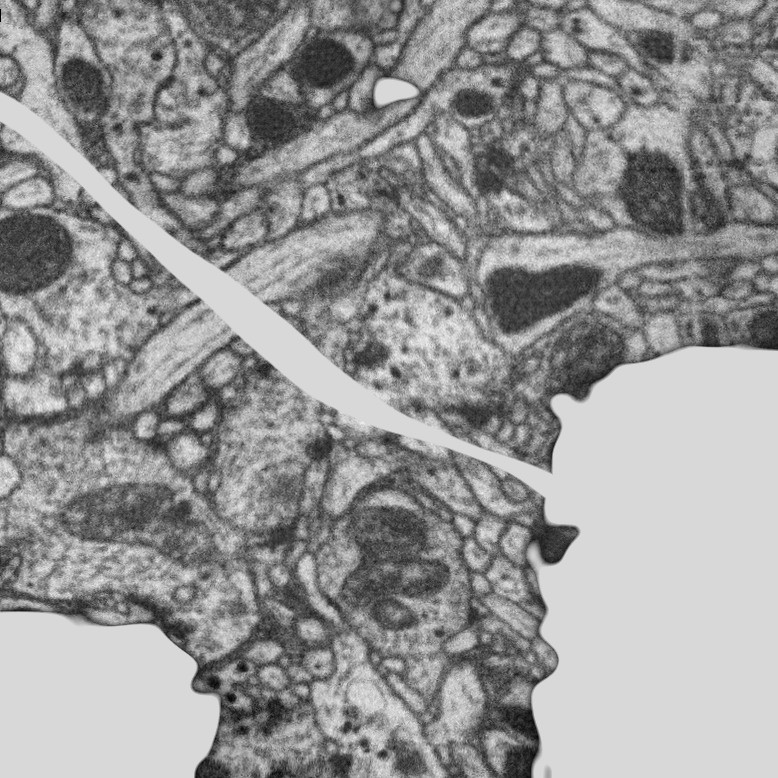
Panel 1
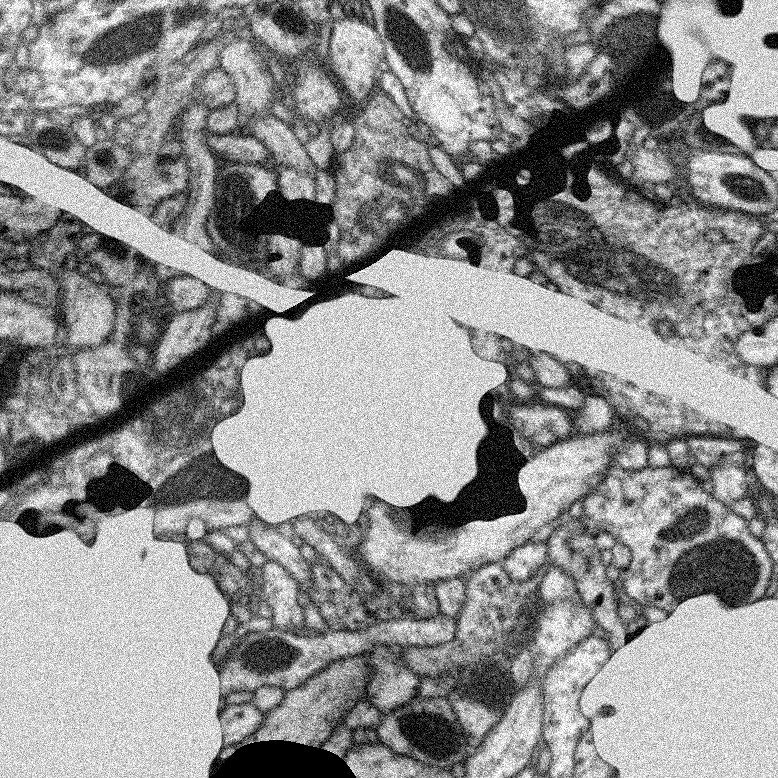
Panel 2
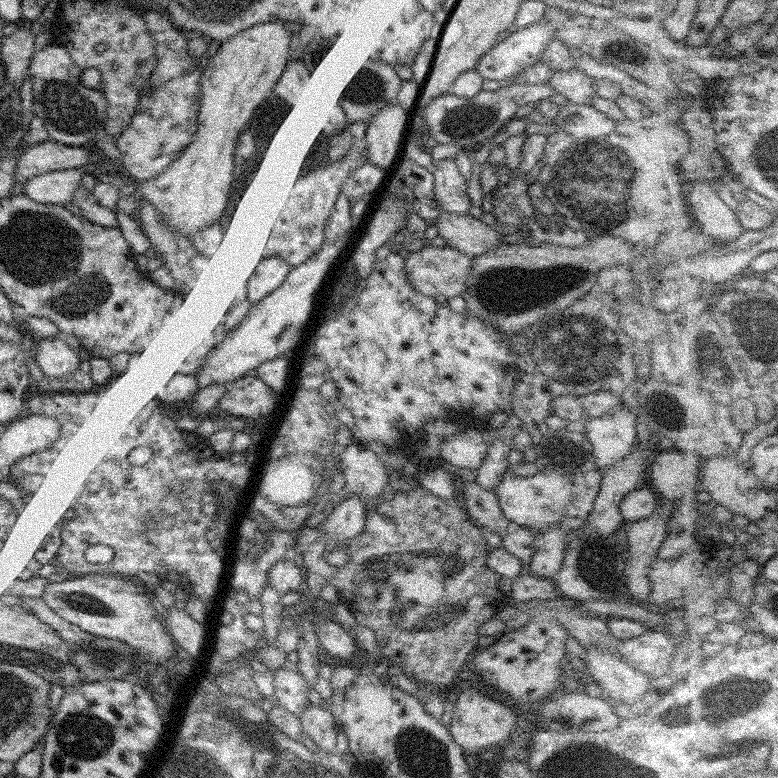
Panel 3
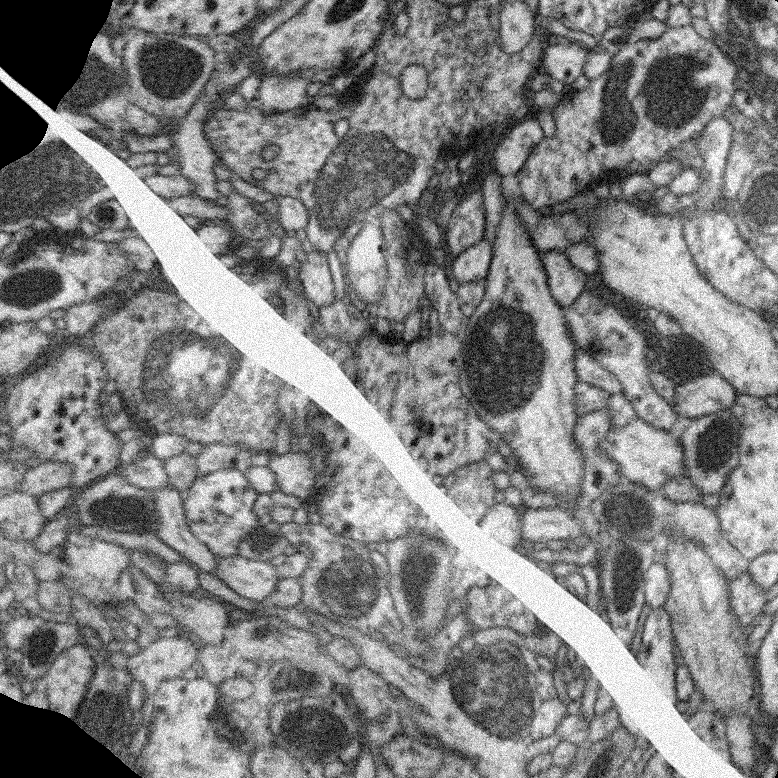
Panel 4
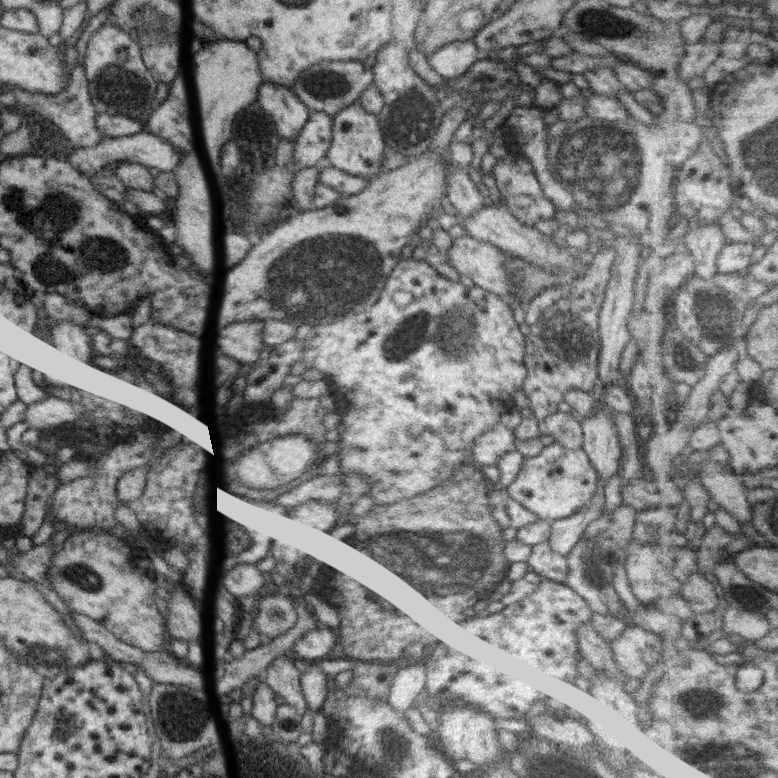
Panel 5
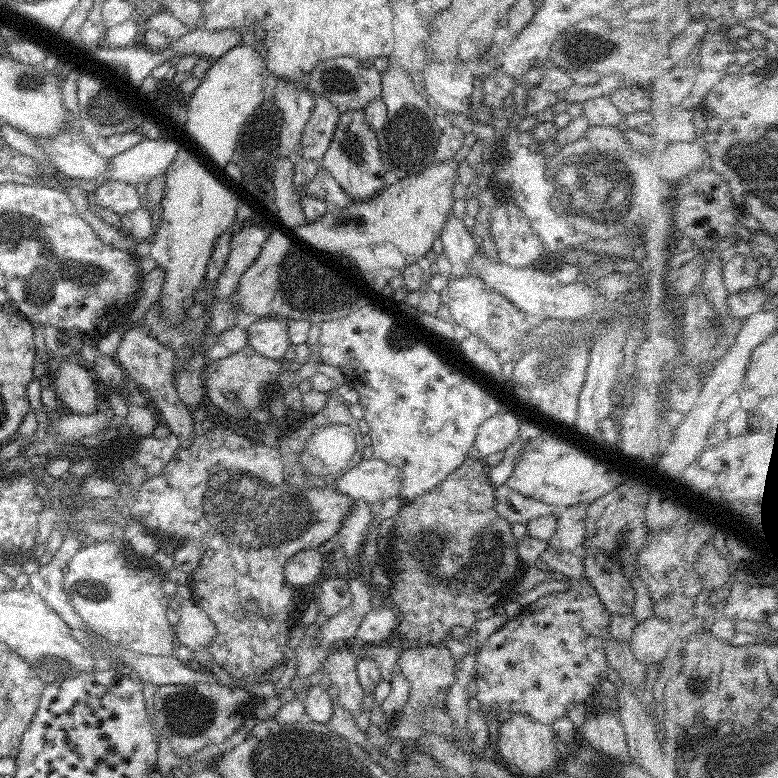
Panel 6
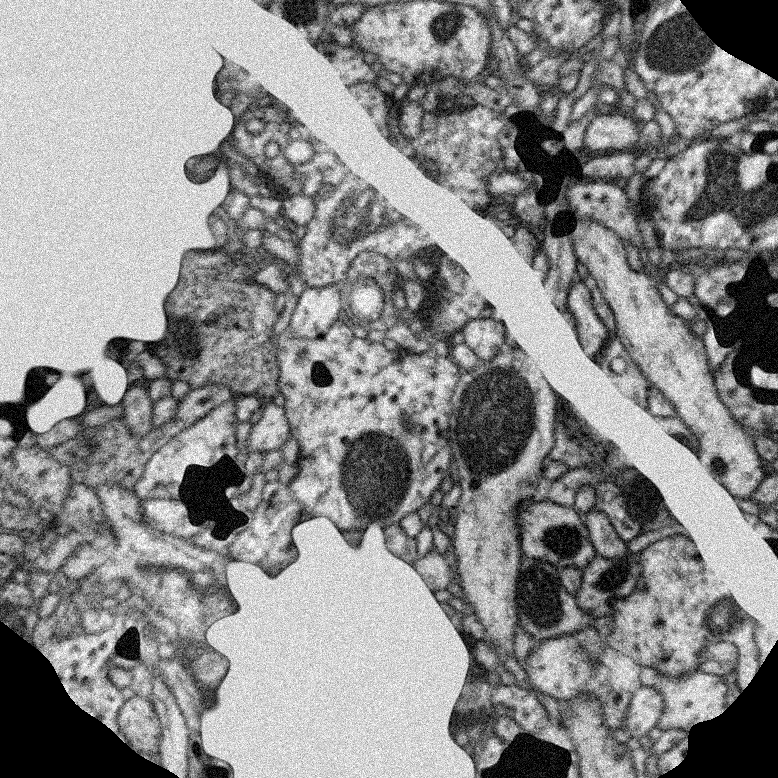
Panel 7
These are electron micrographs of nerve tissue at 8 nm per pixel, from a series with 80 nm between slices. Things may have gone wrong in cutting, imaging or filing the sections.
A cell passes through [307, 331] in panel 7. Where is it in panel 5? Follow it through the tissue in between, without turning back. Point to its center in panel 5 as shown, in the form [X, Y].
[321, 488]

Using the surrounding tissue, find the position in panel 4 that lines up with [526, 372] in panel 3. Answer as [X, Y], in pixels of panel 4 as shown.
[344, 544]

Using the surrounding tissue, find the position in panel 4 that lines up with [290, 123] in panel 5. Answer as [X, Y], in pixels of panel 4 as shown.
[683, 399]

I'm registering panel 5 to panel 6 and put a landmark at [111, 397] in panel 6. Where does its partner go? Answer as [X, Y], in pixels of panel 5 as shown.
[121, 371]

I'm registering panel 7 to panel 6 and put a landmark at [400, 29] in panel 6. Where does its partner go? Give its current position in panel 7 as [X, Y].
[621, 661]

